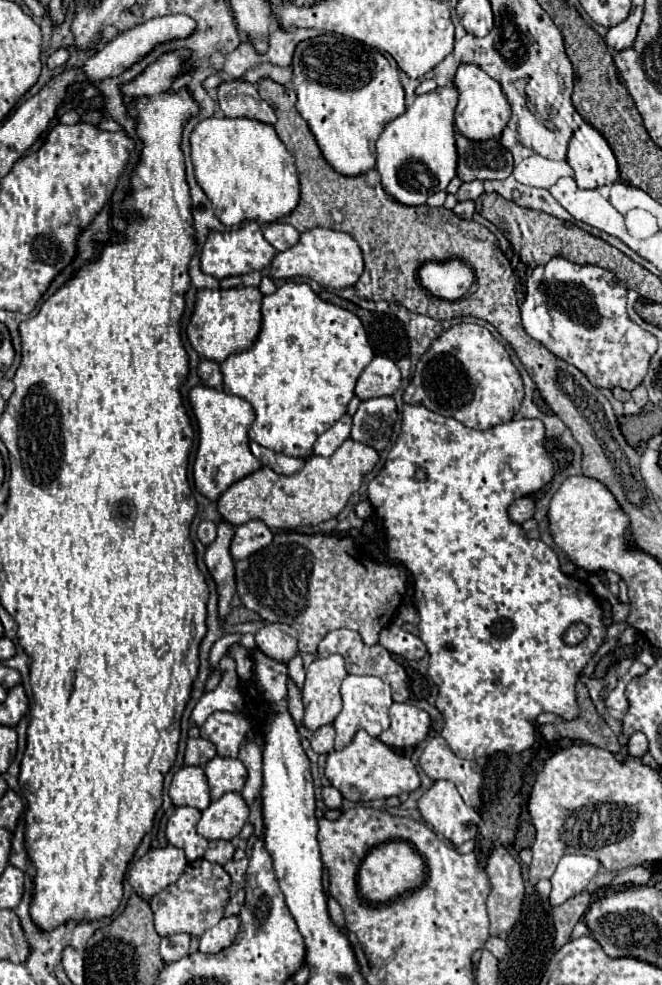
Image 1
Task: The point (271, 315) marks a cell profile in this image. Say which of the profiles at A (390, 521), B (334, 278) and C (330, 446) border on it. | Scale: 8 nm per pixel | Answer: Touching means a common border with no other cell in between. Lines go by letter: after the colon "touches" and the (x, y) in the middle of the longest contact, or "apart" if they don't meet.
A: apart
B: touches (297, 279)
C: touches (325, 430)

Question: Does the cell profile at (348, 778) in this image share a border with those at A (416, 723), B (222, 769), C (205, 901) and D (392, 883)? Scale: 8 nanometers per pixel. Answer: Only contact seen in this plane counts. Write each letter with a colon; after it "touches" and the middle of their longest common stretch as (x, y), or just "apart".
A: touches (390, 746)
B: apart
C: apart
D: apart

